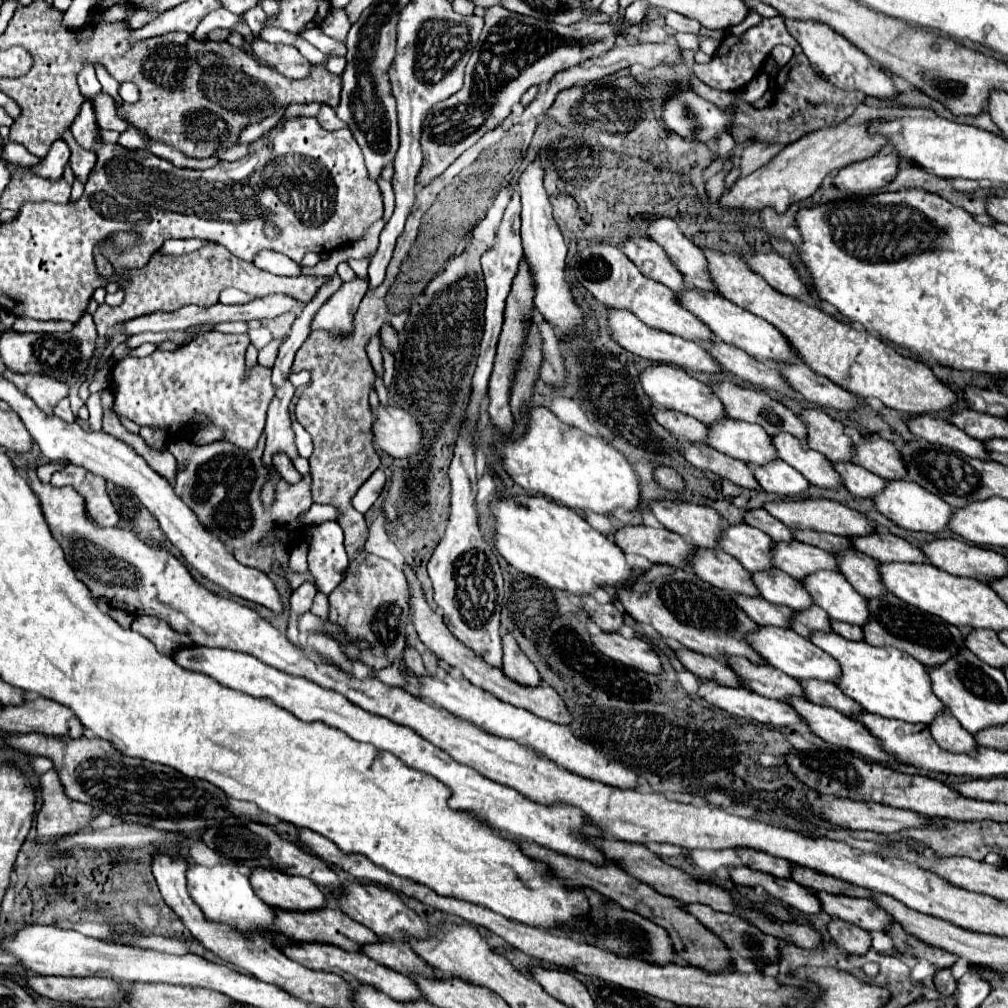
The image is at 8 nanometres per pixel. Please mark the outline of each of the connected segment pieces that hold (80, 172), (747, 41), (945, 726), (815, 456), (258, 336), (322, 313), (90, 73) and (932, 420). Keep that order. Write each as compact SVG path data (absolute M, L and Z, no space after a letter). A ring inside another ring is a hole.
M66 130L66 132L62 134L62 140L64 140L64 142L68 144L68 148L70 148L70 168L72 168L74 176L76 176L76 180L80 180L82 184L86 184L88 174L90 174L90 170L92 170L94 164L96 164L96 154L92 154L90 150L84 150L84 148L74 140L74 136L72 136L70 130Z
M776 16L776 18L766 18L762 20L758 26L746 30L740 36L726 36L720 44L720 48L716 50L714 58L710 64L694 64L694 74L710 88L716 90L742 90L742 86L746 86L750 82L752 76L756 76L762 70L764 60L770 56L772 48L778 44L786 44L786 46L796 46L796 38L788 32L784 16Z
M950 712L940 714L940 718L936 718L936 722L932 722L932 726L928 728L942 750L968 756L974 756L978 752L978 742L974 740L974 736L968 734L968 730L964 730Z
M778 434L776 438L772 438L772 442L780 458L792 468L796 468L810 484L828 490L840 490L844 486L832 462L820 456L816 450L812 450L806 442L800 442L790 434Z
M262 327L260 330L250 330L250 332L248 332L248 336L250 336L252 344L254 344L258 350L272 342L272 334L270 334L270 330L268 330L268 328Z
M356 278L352 282L344 282L342 288L328 298L328 302L316 312L312 322L312 330L328 330L336 336L352 332L352 314L358 310L360 300L364 298L368 288L368 280Z
M92 66L84 68L84 70L78 74L78 86L80 86L80 92L82 92L82 96L84 96L86 100L92 100L96 94L100 94L102 86L100 86L100 82L98 82Z
M930 414L916 416L908 420L908 428L918 436L924 438L932 444L948 446L950 450L958 450L970 458L982 458L982 460L992 460L990 452L980 440L974 440L972 436L964 434L964 430L956 428L954 424L946 422L944 418L936 418Z

